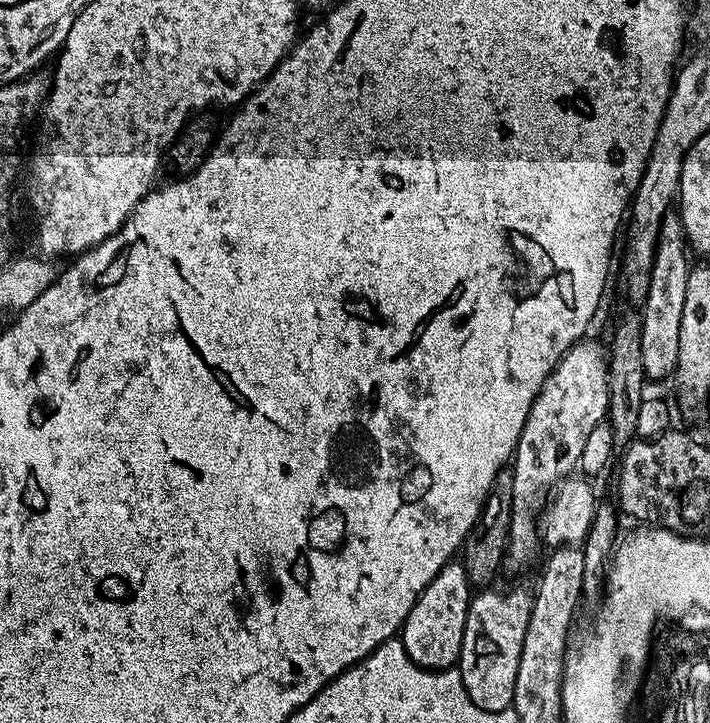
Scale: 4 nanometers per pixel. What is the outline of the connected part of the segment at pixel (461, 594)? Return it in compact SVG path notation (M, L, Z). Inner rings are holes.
M450 562L420 592L414 602L414 610L406 618L402 629L404 644L402 650L410 654L410 658L418 666L439 670L451 668L457 663L462 650L463 631L466 627L470 585L463 563Z

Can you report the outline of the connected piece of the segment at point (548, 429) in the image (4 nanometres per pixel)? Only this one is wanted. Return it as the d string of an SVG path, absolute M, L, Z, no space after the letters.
M583 339L574 347L564 352L563 360L557 362L550 374L548 382L542 386L538 398L534 398L532 415L526 418L524 432L518 438L518 446L514 457L514 475L516 487L514 489L514 511L510 518L510 534L508 535L508 550L506 553L507 567L524 568L542 549L539 527L534 522L539 521L544 505L550 499L550 490L555 489L559 481L571 477L577 471L580 455L586 443L586 438L594 430L598 422L606 419L608 406L608 386L606 373L609 357L606 355L605 345L594 340Z

